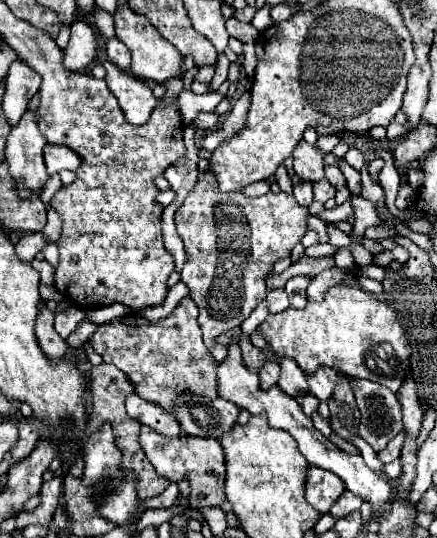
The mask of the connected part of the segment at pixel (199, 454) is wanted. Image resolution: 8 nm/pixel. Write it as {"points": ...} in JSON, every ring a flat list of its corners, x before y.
{"points":[[141,426,139,440,159,476,169,478,175,484,179,484,183,478,189,480,191,508,219,506,225,500,225,458,223,458,223,448,217,440,191,438,191,436,177,436,169,440,151,430,149,426]]}

